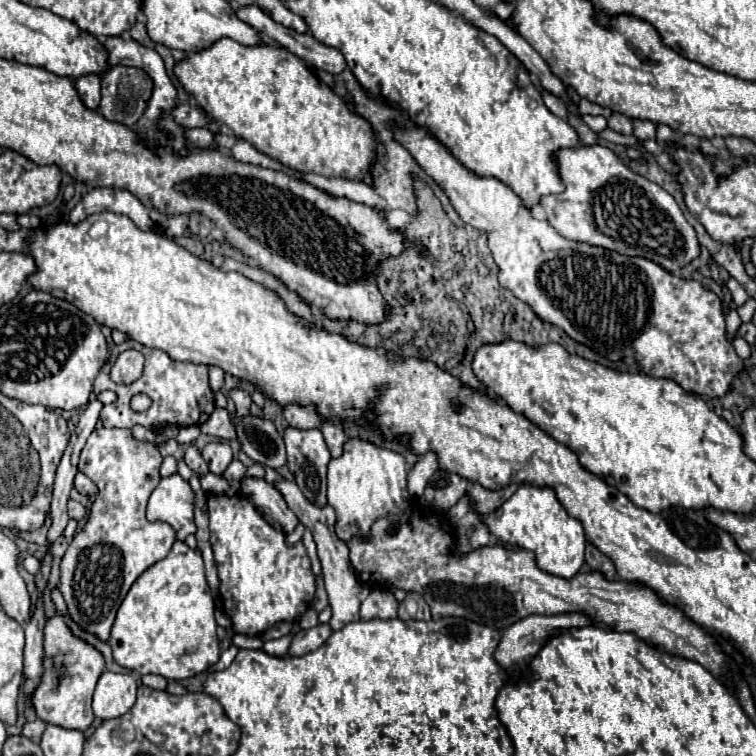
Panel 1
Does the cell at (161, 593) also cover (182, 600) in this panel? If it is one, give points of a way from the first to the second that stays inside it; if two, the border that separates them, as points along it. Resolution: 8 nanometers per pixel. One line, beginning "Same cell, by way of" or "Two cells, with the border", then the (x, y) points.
Same cell, by way of (171, 599)

